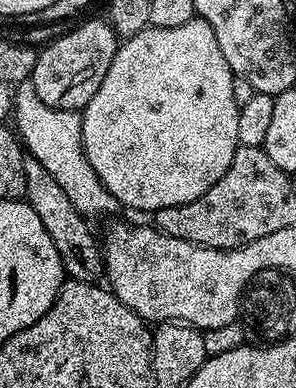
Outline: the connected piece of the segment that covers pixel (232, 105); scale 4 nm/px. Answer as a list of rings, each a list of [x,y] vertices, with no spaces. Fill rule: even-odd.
[[[198,16],[189,23],[181,23],[181,27],[142,29],[120,44],[101,87],[97,87],[97,95],[81,110],[85,155],[120,206],[148,211],[177,207],[192,197],[205,195],[229,171],[237,148],[237,106],[230,92],[234,78],[225,55],[221,55],[213,27]]]

